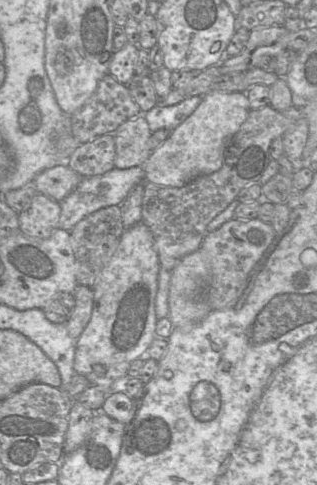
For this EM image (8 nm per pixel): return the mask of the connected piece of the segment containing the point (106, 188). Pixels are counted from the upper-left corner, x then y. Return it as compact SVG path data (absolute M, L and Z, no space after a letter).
M143 166L128 169L113 168L100 176L83 177L78 186L60 203L59 228L70 232L86 216L97 210L113 205L121 205L135 185L145 181Z

